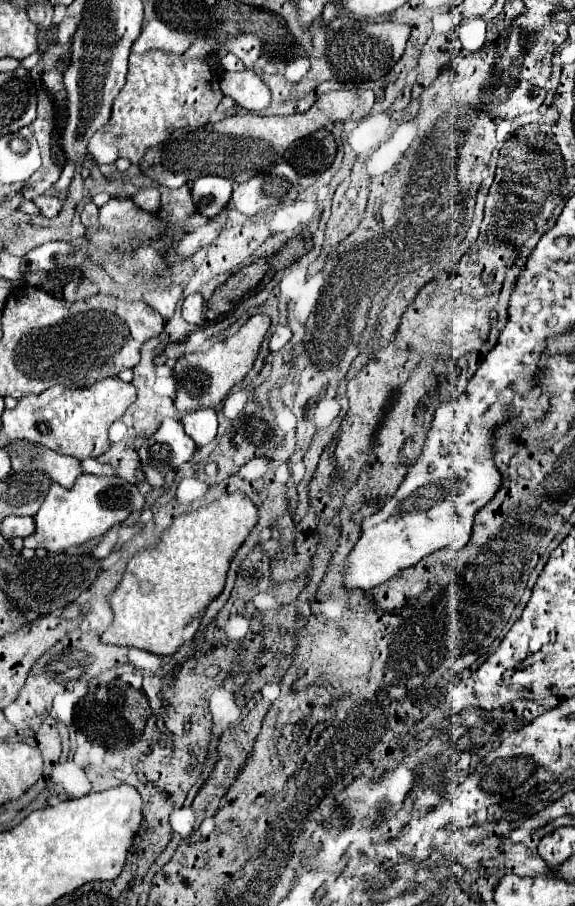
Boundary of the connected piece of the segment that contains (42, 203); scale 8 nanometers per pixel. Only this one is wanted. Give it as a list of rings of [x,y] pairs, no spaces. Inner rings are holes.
[[[38,196],[38,198],[34,198],[34,202],[38,204],[38,208],[42,210],[42,214],[46,218],[54,218],[62,208],[60,198],[56,198],[56,196]]]

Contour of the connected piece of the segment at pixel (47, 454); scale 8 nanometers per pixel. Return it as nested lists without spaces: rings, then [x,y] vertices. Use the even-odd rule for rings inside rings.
[[[18,440],[14,444],[8,444],[10,458],[14,450],[14,468],[12,472],[28,472],[28,470],[42,470],[48,474],[54,482],[58,482],[64,488],[72,488],[76,478],[82,474],[80,462],[72,456],[58,454],[42,444],[30,444],[26,440]]]

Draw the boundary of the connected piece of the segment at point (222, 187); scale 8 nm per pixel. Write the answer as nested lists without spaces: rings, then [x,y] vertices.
[[[200,176],[192,186],[192,200],[200,214],[214,218],[226,208],[232,196],[232,180],[222,176]]]

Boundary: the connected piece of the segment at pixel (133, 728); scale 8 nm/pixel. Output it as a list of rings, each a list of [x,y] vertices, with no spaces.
[[[114,680],[106,686],[96,688],[94,694],[88,694],[84,700],[76,704],[74,726],[84,736],[88,736],[104,748],[126,748],[142,736],[150,714],[150,704],[142,690],[136,690],[122,680]]]

